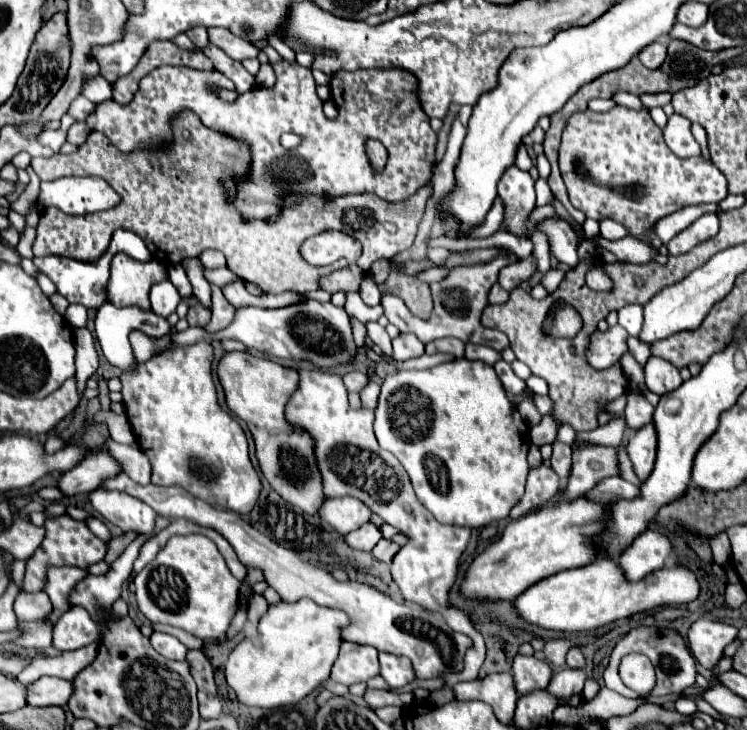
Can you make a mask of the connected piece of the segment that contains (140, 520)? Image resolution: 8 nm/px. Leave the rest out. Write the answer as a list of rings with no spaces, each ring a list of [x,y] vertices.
[[[97,488],[89,494],[89,502],[103,518],[119,526],[123,532],[133,530],[137,534],[149,534],[155,528],[155,510],[125,492]]]

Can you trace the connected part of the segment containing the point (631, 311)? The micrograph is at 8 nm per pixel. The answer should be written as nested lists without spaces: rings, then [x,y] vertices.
[[[637,304],[619,310],[619,324],[629,332],[629,336],[639,336],[643,326],[643,308]]]

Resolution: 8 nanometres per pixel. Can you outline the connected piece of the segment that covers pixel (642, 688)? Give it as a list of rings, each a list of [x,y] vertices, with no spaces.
[[[629,654],[629,656],[625,656],[621,660],[619,674],[621,674],[621,680],[625,682],[625,686],[635,690],[639,694],[639,698],[647,698],[647,694],[655,686],[653,664],[643,654]]]

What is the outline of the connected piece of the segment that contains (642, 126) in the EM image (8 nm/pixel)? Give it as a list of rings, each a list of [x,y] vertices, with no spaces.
[[[615,106],[603,114],[591,110],[573,114],[563,130],[563,140],[559,148],[559,168],[569,192],[569,200],[577,210],[581,210],[587,218],[593,220],[615,220],[627,228],[629,236],[645,244],[651,244],[647,232],[653,232],[655,224],[661,218],[693,204],[719,204],[729,194],[727,180],[713,162],[705,160],[703,156],[677,158],[665,146],[665,140],[661,138],[661,128],[651,120],[649,110],[631,110],[625,106]]]

